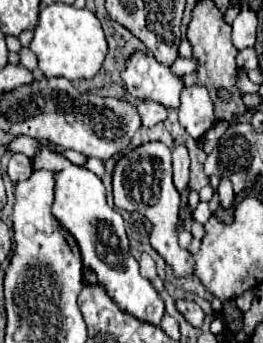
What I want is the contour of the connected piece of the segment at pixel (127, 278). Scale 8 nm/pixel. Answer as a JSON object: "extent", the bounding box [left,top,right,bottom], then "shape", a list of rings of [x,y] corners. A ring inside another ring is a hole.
{"extent":[33,144,165,324],"shape":[[[41,144],[37,148],[33,156],[33,168],[53,172],[55,178],[53,216],[65,230],[73,234],[73,238],[81,248],[83,264],[97,274],[99,284],[107,290],[107,294],[111,294],[111,298],[119,304],[121,310],[127,310],[127,314],[143,322],[159,324],[159,320],[165,314],[163,300],[153,288],[153,284],[139,274],[139,264],[129,252],[123,216],[119,210],[107,204],[105,186],[101,178],[83,166],[75,166],[65,158],[63,152],[59,152],[49,144]]]}

